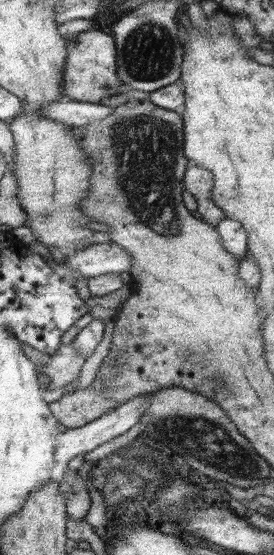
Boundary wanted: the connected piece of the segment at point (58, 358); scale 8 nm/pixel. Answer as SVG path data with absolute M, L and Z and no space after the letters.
M74 342L62 344L45 365L35 365L37 373L50 378L49 389L56 390L75 381L86 363L86 356L76 350Z

